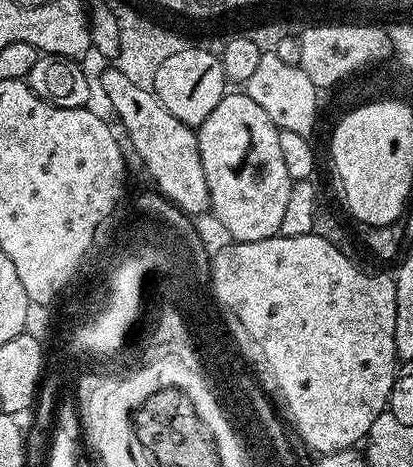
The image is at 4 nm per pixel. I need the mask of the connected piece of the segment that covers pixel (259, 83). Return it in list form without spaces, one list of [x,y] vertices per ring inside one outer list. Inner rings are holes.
[[[273,51],[263,52],[252,77],[244,84],[244,92],[272,119],[280,131],[296,131],[296,135],[310,137],[313,134],[314,120],[318,117],[318,96],[320,90],[308,79],[301,65],[291,65],[278,59]]]

